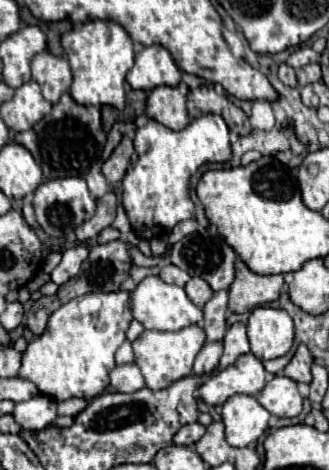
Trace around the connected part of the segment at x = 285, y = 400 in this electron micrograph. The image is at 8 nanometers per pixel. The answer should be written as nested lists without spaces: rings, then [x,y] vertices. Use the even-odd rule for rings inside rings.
[[[273,376],[257,394],[257,402],[277,418],[299,416],[303,408],[303,396],[297,390],[297,382],[287,376]]]

